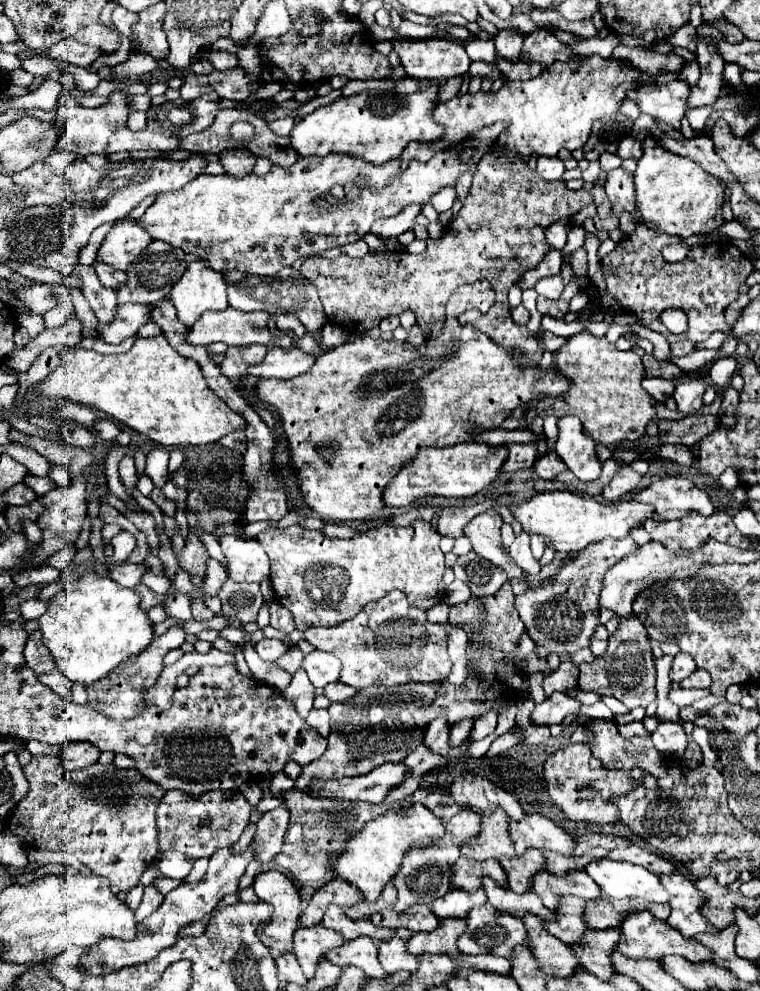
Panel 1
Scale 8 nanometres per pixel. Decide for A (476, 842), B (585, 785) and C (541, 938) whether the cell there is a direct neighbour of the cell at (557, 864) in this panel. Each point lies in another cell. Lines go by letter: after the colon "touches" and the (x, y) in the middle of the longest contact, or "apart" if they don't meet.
A: apart
B: apart
C: apart

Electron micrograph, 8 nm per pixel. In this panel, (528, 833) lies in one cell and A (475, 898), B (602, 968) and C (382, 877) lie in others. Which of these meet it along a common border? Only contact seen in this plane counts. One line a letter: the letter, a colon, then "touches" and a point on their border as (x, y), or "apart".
A: apart
B: apart
C: apart

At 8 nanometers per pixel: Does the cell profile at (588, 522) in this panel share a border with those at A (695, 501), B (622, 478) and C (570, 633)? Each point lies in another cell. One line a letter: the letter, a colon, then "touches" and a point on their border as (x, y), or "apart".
A: touches (645, 503)
B: touches (613, 501)
C: touches (597, 541)

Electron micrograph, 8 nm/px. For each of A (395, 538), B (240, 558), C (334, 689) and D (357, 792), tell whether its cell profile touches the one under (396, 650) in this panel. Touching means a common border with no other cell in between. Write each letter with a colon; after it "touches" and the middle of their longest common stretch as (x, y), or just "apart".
A: touches (365, 605)
B: apart
C: touches (347, 684)
D: apart

